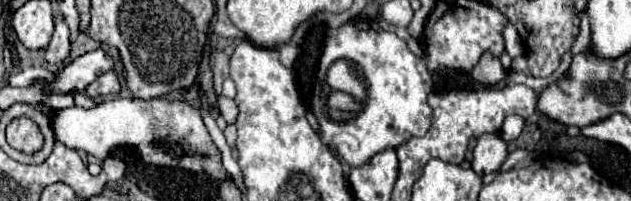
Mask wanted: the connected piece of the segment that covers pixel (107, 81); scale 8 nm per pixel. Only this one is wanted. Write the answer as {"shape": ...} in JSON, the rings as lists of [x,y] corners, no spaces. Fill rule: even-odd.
{"shape":[[[107,72],[101,78],[97,78],[97,82],[93,82],[91,86],[87,86],[85,94],[89,98],[101,98],[107,94],[117,94],[121,90],[121,80],[117,72]]]}

